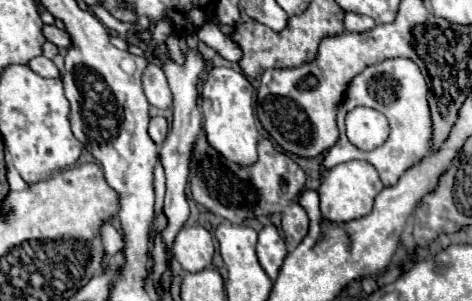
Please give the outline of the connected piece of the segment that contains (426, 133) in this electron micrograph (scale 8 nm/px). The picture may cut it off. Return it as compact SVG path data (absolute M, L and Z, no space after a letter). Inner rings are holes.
M392 58L384 60L380 64L364 68L348 86L348 92L338 108L338 128L340 128L340 140L326 152L324 158L324 168L334 168L336 164L348 162L348 160L366 160L370 162L378 174L382 184L392 186L396 180L402 176L404 170L408 170L412 164L420 162L432 148L432 120L430 120L430 110L428 110L428 84L424 76L420 74L418 66L408 60L408 58ZM356 106L368 106L374 110L380 110L386 114L390 122L390 136L386 144L374 148L372 152L358 150L350 140L346 138L344 132L344 116L348 110Z

